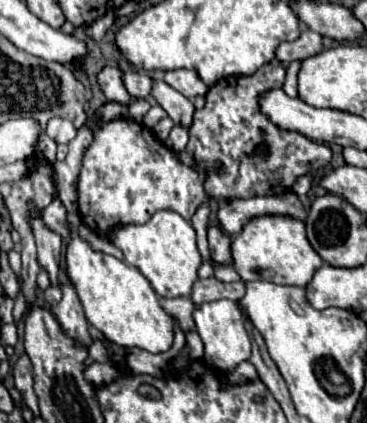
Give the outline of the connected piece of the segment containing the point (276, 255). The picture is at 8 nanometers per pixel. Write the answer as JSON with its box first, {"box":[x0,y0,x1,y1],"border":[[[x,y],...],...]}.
{"box":[232,216,324,286],"border":[[[256,216],[240,234],[232,236],[234,268],[242,282],[266,280],[282,286],[306,286],[314,272],[324,264],[306,240],[304,222],[292,216]]]}

